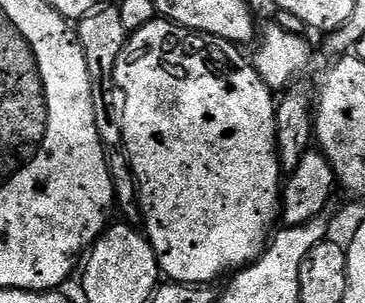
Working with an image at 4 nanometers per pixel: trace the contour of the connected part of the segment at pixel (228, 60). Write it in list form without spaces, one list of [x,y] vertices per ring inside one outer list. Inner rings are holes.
[[[155,17],[148,25],[144,25],[139,31],[133,32],[127,38],[124,49],[118,54],[116,61],[116,69],[114,70],[114,86],[120,92],[122,101],[122,147],[126,152],[126,159],[130,162],[130,172],[134,175],[134,186],[138,188],[138,205],[140,208],[141,218],[146,218],[146,227],[144,226],[144,234],[149,239],[152,249],[156,253],[156,261],[158,262],[158,270],[171,283],[180,283],[183,285],[210,285],[213,279],[218,279],[221,275],[229,276],[231,273],[237,272],[239,269],[251,264],[263,251],[266,250],[266,244],[272,235],[272,228],[275,226],[276,220],[280,215],[280,196],[284,190],[284,172],[278,164],[278,146],[276,145],[276,95],[270,86],[258,76],[258,70],[255,69],[253,62],[249,58],[246,59],[241,55],[239,48],[235,44],[229,43],[226,39],[221,39],[215,35],[203,35],[201,31],[190,31],[187,27],[180,27],[176,23],[170,22],[169,19]]]

